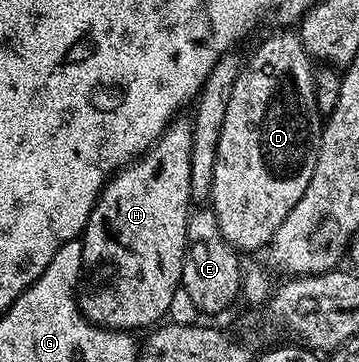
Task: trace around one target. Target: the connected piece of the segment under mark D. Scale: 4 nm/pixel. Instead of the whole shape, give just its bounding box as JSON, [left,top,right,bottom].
[210,28,322,252]

